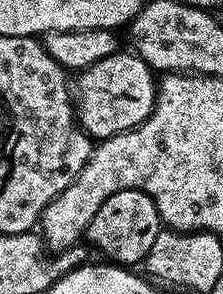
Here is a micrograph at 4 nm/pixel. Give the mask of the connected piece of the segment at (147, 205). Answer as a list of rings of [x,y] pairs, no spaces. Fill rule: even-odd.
[[[123,189],[103,201],[99,213],[91,217],[91,225],[86,229],[84,238],[94,252],[102,251],[105,254],[102,256],[112,264],[141,265],[147,253],[151,253],[151,245],[161,230],[163,224],[155,201],[139,189]]]

